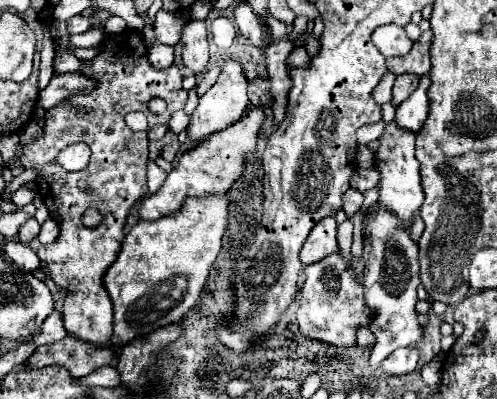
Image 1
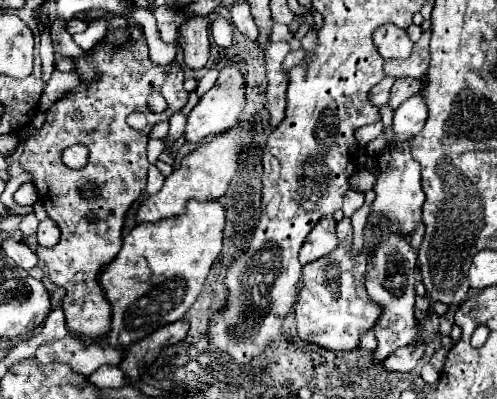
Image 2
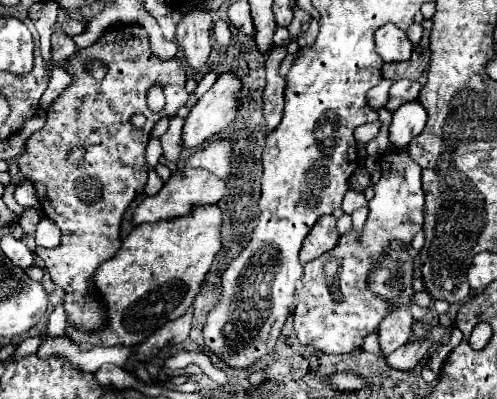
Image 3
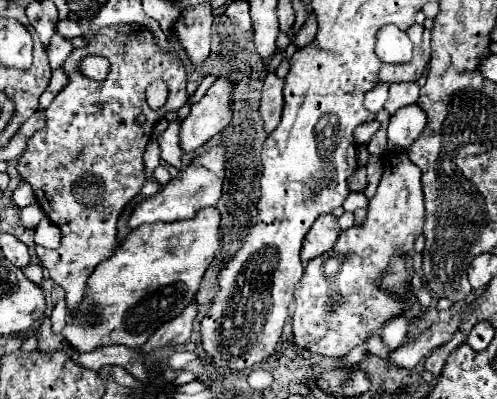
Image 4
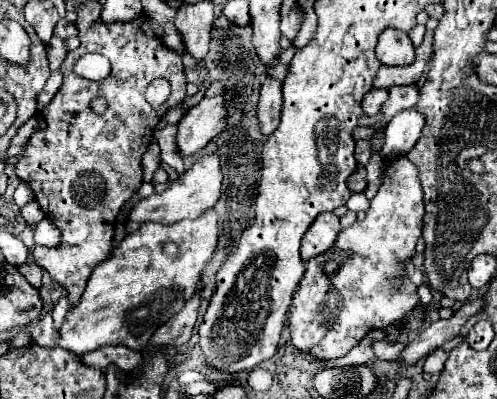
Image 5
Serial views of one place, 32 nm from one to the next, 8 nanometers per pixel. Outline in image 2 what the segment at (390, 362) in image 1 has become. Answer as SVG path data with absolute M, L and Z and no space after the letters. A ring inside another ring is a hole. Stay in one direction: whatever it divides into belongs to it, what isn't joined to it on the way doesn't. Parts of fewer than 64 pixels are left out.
M410 344L408 348L398 348L392 356L388 356L388 360L384 360L384 368L388 372L412 372L418 364L418 360L422 358L426 350L426 344Z

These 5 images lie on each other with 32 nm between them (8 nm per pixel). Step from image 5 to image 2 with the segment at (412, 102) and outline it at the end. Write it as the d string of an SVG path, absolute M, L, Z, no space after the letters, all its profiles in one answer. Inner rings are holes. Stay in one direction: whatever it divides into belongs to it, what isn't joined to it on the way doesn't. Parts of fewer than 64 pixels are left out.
M398 78L390 90L390 102L388 106L392 110L396 110L404 100L412 98L414 94L418 94L422 88L422 82L420 80L412 80L412 78Z

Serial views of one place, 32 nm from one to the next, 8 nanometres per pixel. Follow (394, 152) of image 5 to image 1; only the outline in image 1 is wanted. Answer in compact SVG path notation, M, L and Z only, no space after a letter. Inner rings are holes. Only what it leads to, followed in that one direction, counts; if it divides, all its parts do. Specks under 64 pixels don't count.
M420 76L420 86L396 108L396 126L404 132L420 132L426 116L428 116L428 96L426 90L430 86L428 76Z

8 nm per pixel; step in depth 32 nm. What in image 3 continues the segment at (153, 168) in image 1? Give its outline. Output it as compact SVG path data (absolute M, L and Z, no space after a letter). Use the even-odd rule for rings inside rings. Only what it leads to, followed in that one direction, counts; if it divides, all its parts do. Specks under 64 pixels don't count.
M150 170L148 182L146 182L146 186L144 186L144 194L146 194L146 196L152 196L152 194L156 194L160 188L162 188L162 180L156 176L154 170Z

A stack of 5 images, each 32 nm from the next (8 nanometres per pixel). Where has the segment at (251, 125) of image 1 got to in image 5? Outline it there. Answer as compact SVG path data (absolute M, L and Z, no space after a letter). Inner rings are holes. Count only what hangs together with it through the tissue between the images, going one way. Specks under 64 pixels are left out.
M208 154L204 156L200 162L196 162L190 170L186 170L178 180L172 182L172 186L168 190L164 190L162 194L154 194L150 198L144 198L140 202L136 202L128 214L128 222L126 222L126 232L134 232L140 224L144 222L160 222L160 224L174 224L180 220L194 220L198 218L204 210L212 208L220 198L220 162L218 156Z

